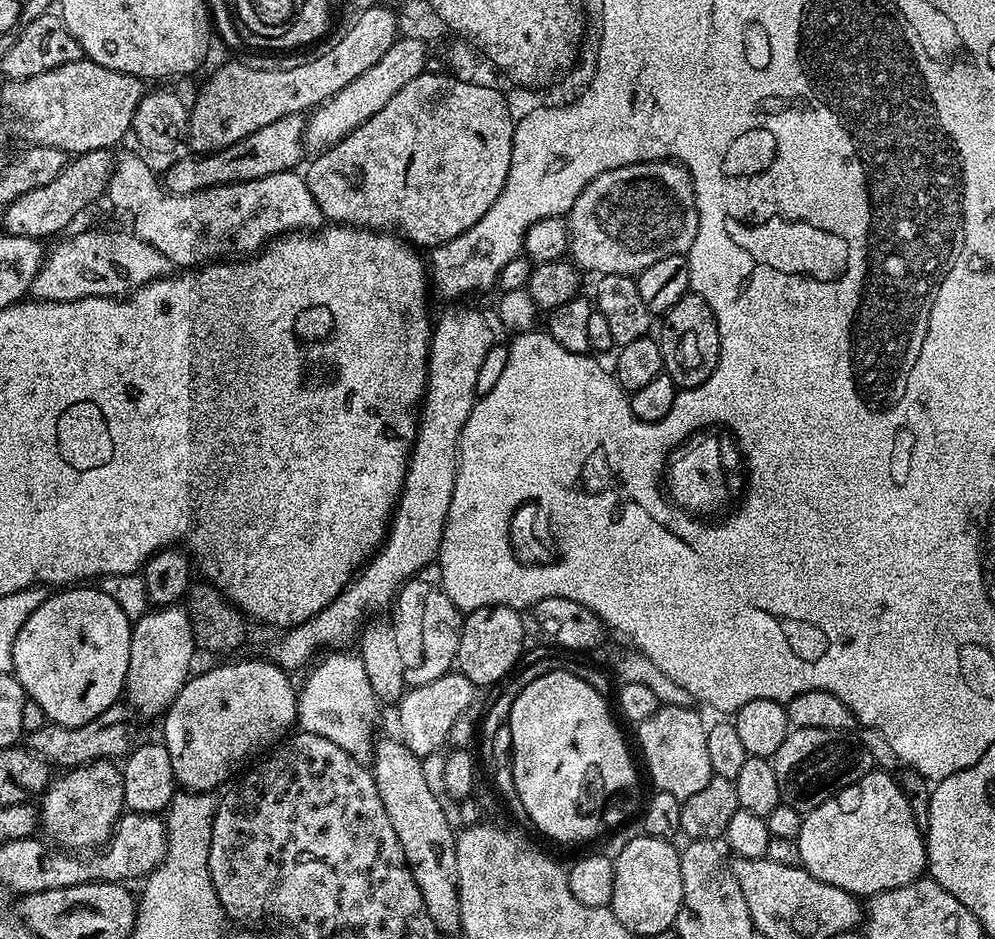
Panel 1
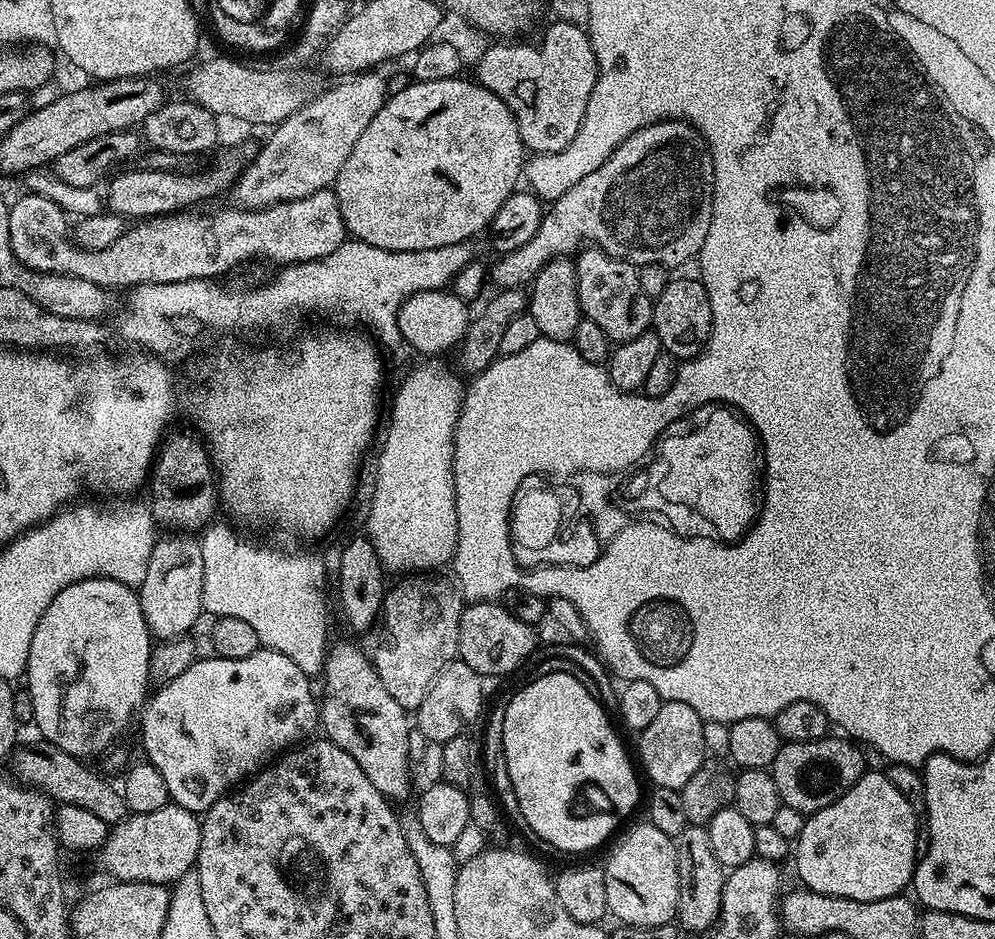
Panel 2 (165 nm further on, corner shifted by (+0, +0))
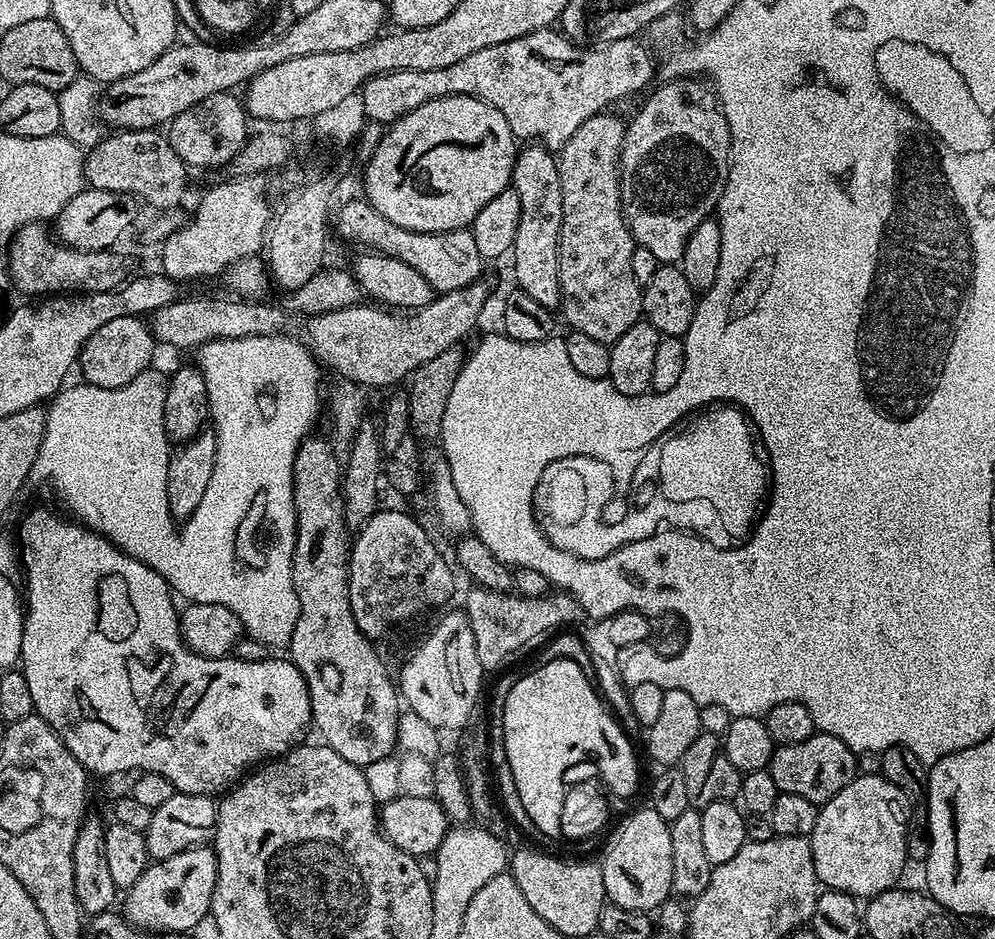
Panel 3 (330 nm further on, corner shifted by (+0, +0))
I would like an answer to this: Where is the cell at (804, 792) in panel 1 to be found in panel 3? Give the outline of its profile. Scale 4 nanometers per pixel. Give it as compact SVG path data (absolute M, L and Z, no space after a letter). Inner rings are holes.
M817 731L816 735L806 738L806 742L798 742L794 746L779 745L773 751L766 771L774 778L774 786L778 786L780 793L798 794L822 806L830 798L834 798L838 790L856 779L856 757L857 753L850 746L846 746L842 738L834 738L830 734Z

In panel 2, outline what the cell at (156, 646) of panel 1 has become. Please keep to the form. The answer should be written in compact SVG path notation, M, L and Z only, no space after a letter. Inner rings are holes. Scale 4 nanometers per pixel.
M192 534L161 535L159 539L157 539L154 550L148 559L148 565L146 566L146 578L142 578L142 582L140 583L138 589L138 595L140 598L140 605L142 606L142 614L146 618L146 626L148 627L148 631L152 633L153 637L155 637L157 641L173 640L179 636L189 635L189 633L193 631L191 628L195 626L196 619L198 619L199 616L202 616L202 609L204 607L204 603L202 602L202 546L200 545L199 539Z

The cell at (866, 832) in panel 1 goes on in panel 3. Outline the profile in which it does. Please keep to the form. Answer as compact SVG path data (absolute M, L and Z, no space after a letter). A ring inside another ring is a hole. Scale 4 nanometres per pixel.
M857 775L845 788L838 790L834 798L822 805L818 822L814 822L810 839L816 879L825 889L845 892L857 898L871 898L887 888L897 887L901 883L904 863L908 860L908 812L910 805L906 794L902 794L902 790L884 779L883 775Z

